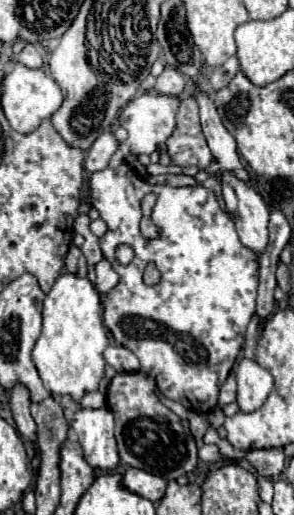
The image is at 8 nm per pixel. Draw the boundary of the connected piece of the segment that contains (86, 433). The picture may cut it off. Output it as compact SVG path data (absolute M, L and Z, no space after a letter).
M107 407L75 411L71 429L77 433L85 459L91 467L113 471L119 465L117 445L113 437L113 413Z

